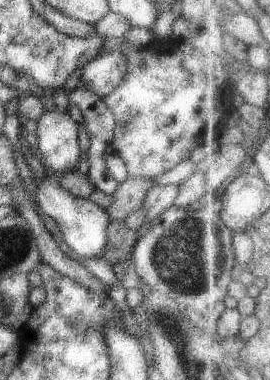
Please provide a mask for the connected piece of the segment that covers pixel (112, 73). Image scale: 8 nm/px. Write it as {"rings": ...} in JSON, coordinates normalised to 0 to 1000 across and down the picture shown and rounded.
{"rings":[[[407,134],[326,161],[311,174],[296,229],[344,237],[370,258],[393,261],[426,245],[430,232],[463,208],[470,153],[452,134]]]}

